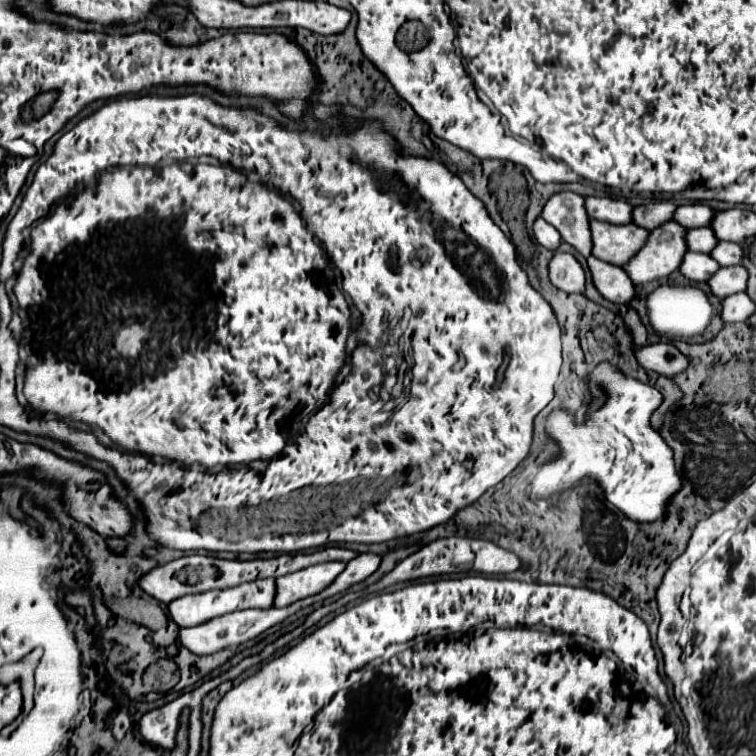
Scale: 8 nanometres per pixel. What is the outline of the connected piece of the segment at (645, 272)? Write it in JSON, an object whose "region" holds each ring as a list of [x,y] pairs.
{"region":[[[669,221],[669,223],[651,231],[647,245],[627,265],[623,265],[623,269],[633,279],[635,285],[641,285],[641,283],[647,283],[647,281],[669,277],[673,271],[677,271],[681,267],[685,253],[687,253],[687,229],[679,223]]]}

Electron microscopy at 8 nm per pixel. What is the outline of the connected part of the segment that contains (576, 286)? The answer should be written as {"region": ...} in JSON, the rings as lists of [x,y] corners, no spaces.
{"region":[[[557,251],[549,261],[551,283],[565,293],[585,293],[585,271],[571,253]]]}

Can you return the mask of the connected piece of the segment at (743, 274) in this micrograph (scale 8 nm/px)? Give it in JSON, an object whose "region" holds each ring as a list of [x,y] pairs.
{"region":[[[735,265],[735,267],[721,267],[717,275],[713,275],[713,281],[709,281],[709,285],[713,295],[725,299],[727,295],[745,291],[747,281],[749,281],[749,271],[743,265]]]}

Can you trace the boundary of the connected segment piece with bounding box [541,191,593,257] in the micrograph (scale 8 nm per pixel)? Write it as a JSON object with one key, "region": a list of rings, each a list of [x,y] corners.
{"region":[[[561,191],[549,199],[541,217],[551,223],[565,243],[573,245],[583,257],[591,255],[591,227],[585,199],[573,191]]]}

